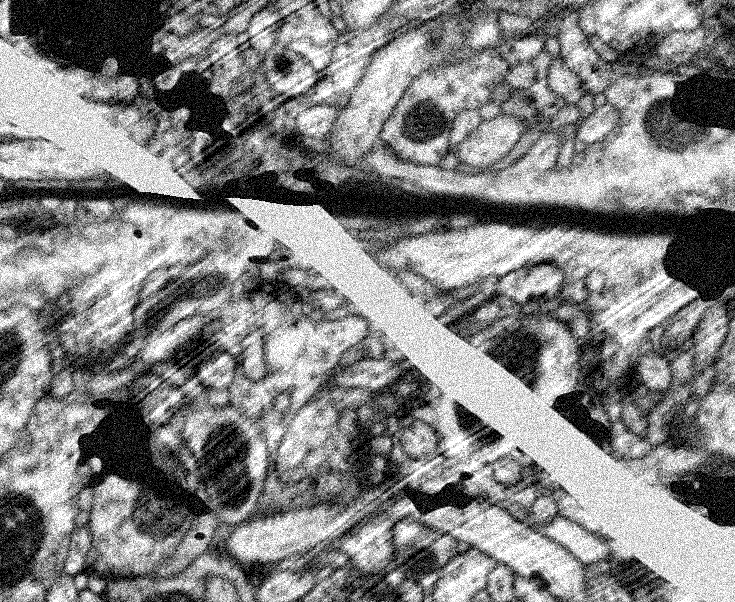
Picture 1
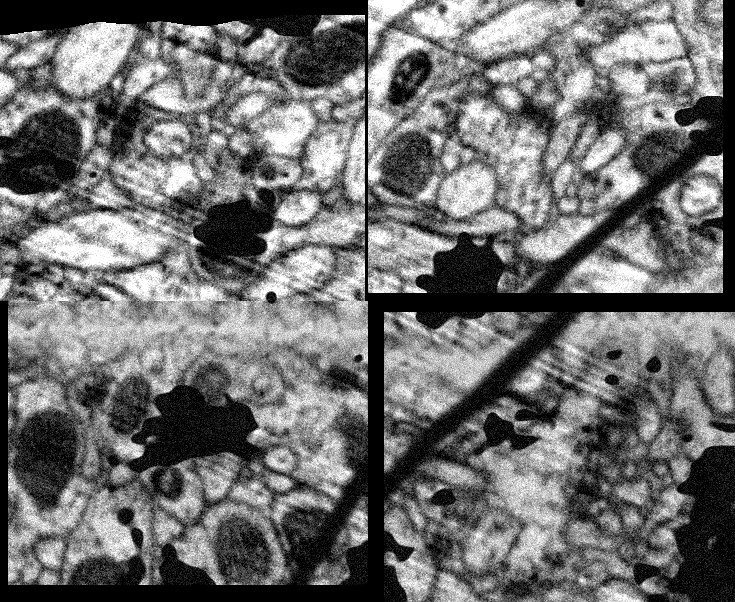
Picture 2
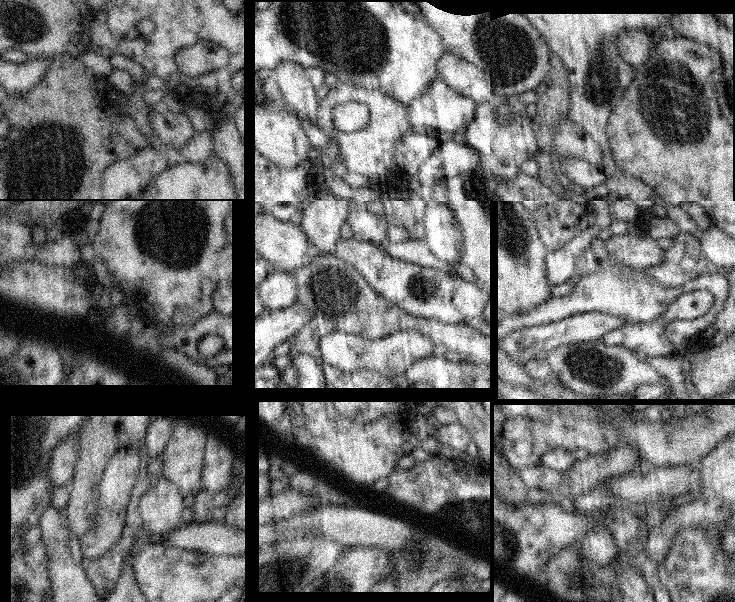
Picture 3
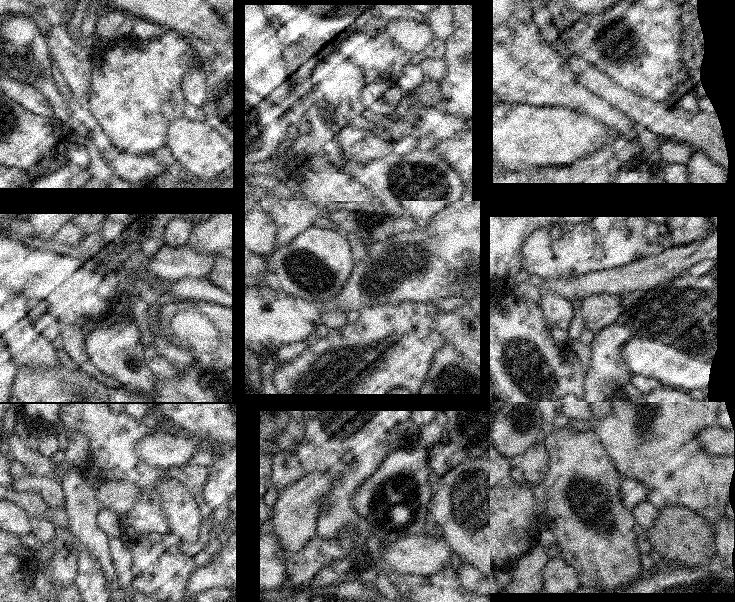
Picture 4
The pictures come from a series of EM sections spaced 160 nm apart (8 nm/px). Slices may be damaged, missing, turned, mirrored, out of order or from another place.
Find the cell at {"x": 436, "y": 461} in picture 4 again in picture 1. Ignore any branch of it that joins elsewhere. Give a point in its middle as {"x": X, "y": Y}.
{"x": 167, "y": 407}

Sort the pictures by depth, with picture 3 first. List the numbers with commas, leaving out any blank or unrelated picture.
3, 1, 2, 4

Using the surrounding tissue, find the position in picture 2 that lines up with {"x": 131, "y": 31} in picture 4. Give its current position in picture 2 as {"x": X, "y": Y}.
{"x": 513, "y": 78}

